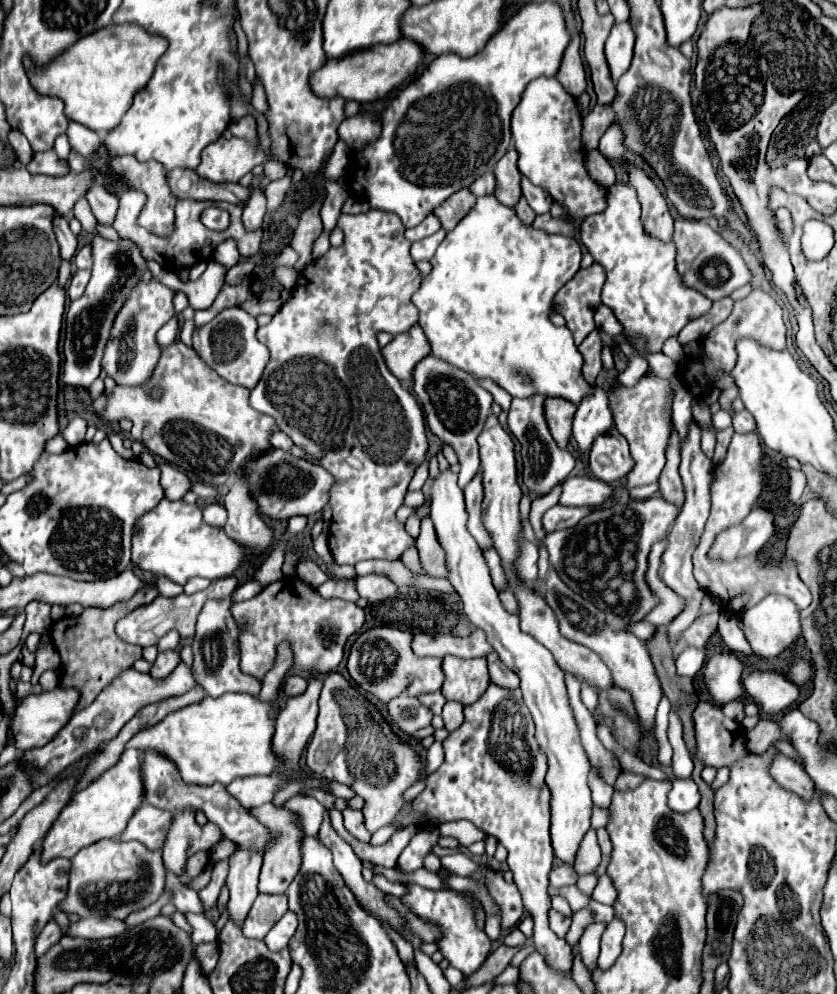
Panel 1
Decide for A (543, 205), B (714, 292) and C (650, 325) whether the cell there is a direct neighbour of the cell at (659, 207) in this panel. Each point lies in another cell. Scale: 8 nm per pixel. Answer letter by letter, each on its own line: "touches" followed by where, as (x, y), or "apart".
A: apart
B: touches (673, 230)
C: touches (641, 220)

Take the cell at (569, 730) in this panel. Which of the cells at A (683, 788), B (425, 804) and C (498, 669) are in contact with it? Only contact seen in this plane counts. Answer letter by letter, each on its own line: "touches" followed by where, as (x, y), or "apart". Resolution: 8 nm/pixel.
A: apart
B: touches (546, 769)
C: touches (507, 666)

